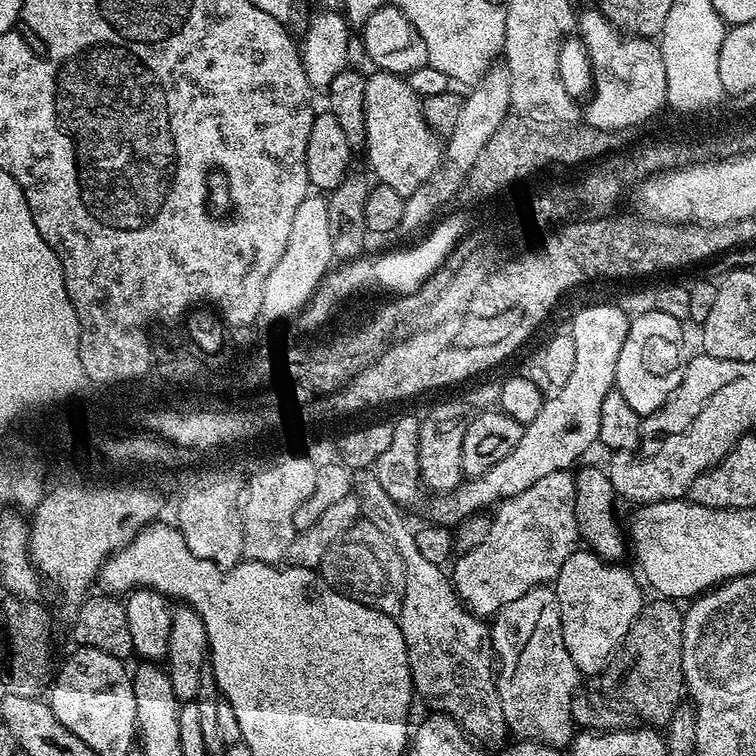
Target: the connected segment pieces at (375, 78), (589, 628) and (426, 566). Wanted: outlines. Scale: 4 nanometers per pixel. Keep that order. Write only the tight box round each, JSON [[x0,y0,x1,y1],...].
[[364,70,446,197],[554,550,645,677],[354,471,510,749]]

